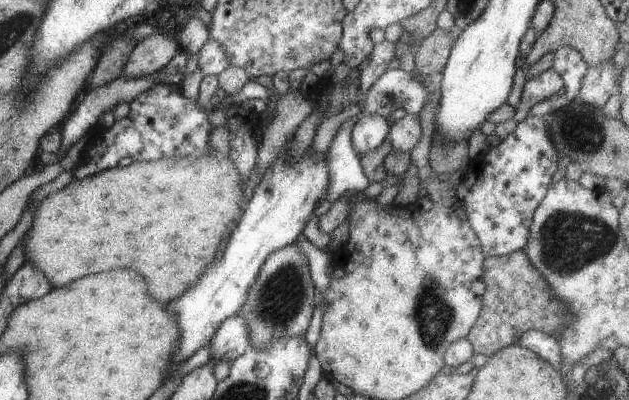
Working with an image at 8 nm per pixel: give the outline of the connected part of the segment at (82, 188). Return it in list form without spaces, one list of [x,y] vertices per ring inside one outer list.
[[[229,156],[171,157],[135,161],[129,166],[102,170],[71,182],[59,193],[42,200],[26,232],[25,262],[35,265],[53,287],[65,286],[77,278],[103,270],[133,268],[147,278],[150,297],[166,304],[180,297],[219,256],[222,241],[230,237],[244,213],[241,208],[244,188],[239,171]]]

